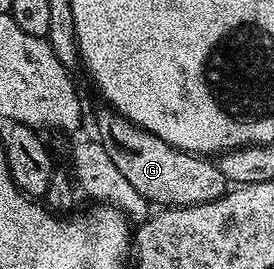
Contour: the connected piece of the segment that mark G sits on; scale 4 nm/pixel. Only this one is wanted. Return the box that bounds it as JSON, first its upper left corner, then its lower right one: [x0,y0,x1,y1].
[96,111,226,207]

